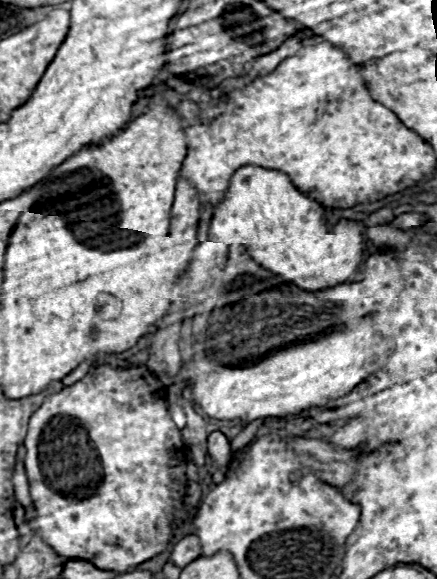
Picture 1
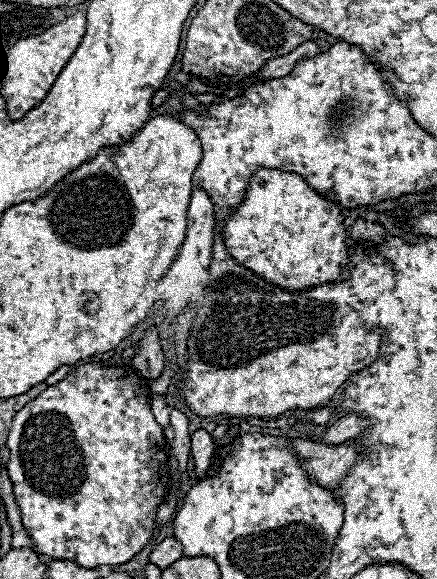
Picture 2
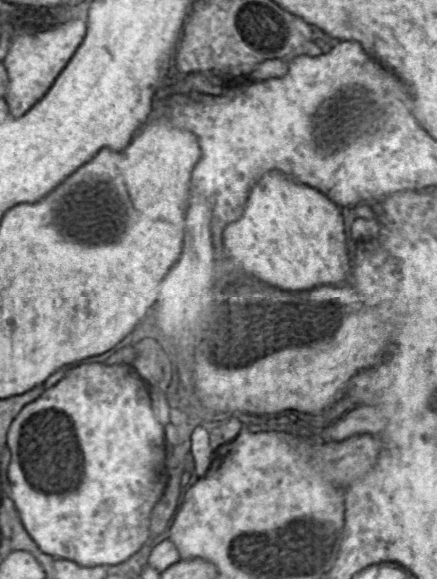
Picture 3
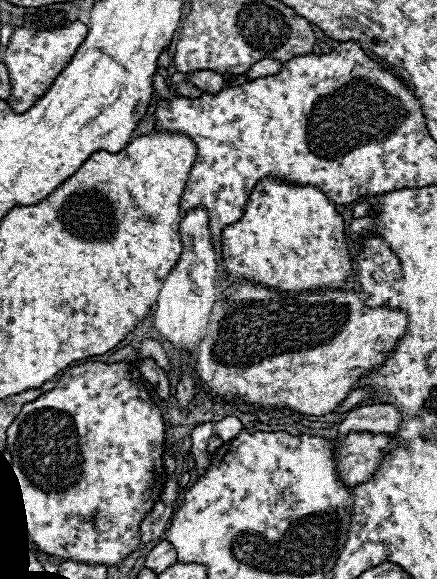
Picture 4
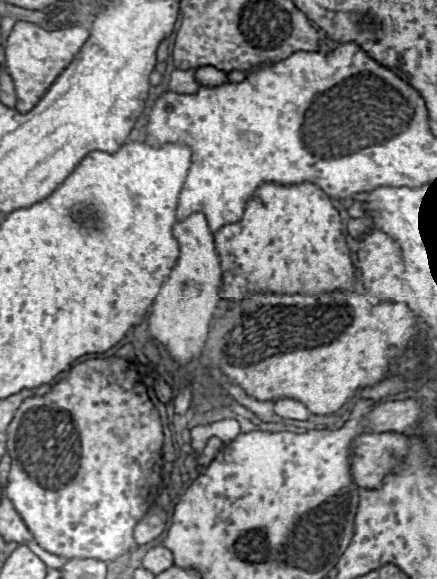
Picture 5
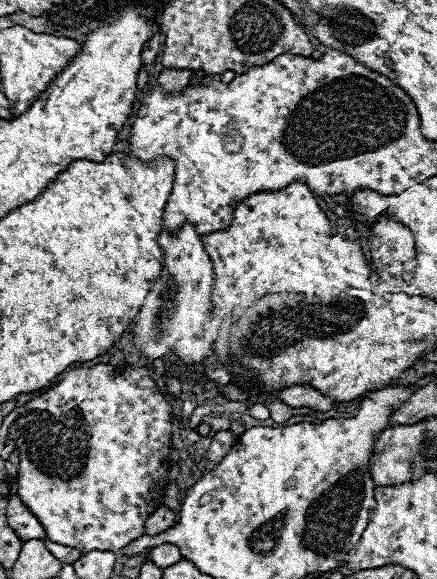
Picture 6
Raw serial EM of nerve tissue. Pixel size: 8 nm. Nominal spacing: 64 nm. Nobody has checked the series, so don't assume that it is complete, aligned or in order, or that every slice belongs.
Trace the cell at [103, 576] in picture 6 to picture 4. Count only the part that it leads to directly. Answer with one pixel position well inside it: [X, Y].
[90, 578]

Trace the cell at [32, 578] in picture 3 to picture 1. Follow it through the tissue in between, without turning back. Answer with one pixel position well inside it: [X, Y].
[38, 563]

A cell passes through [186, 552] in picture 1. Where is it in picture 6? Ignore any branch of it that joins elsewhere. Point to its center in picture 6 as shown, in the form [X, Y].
[164, 555]

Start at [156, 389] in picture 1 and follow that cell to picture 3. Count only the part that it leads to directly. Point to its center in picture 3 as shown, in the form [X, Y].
[88, 460]

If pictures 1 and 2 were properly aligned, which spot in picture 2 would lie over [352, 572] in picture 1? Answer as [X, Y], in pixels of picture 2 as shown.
[335, 571]

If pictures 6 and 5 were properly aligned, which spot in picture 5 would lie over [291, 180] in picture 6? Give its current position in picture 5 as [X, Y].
[301, 174]

